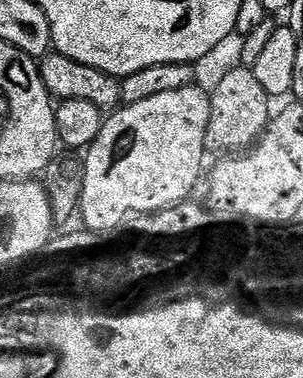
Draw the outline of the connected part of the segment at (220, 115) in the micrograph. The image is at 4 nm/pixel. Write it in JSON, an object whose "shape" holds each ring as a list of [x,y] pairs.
{"shape":[[[237,65],[237,70],[228,70],[216,87],[211,87],[210,124],[207,145],[220,152],[244,152],[263,134],[270,121],[270,99],[266,88],[258,84],[258,76],[247,66]]]}

